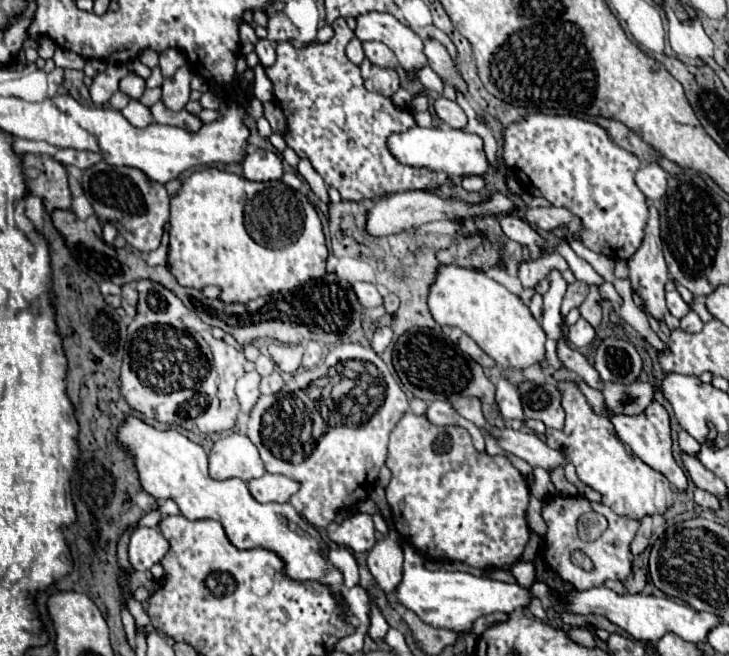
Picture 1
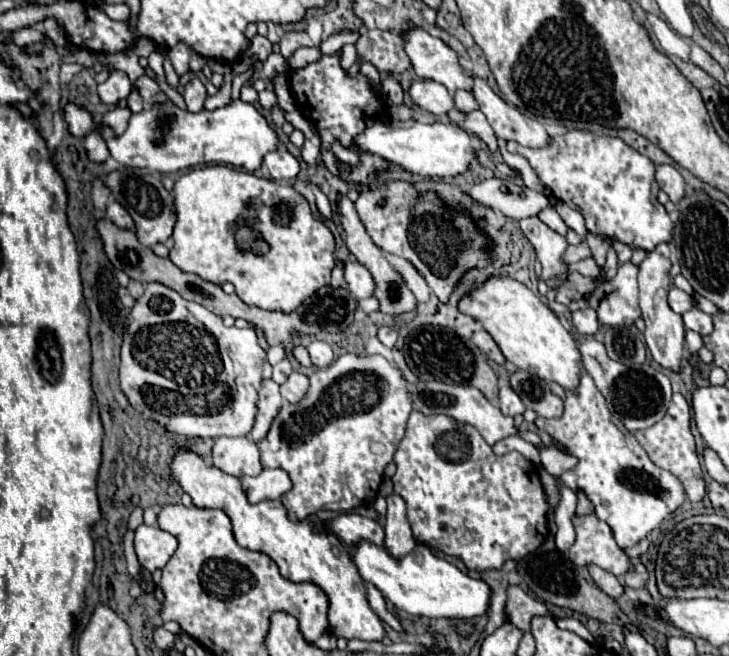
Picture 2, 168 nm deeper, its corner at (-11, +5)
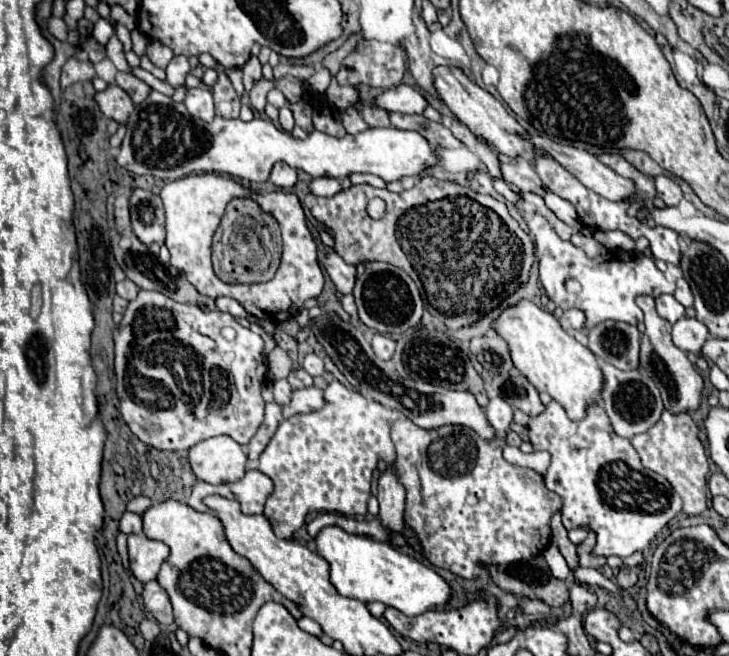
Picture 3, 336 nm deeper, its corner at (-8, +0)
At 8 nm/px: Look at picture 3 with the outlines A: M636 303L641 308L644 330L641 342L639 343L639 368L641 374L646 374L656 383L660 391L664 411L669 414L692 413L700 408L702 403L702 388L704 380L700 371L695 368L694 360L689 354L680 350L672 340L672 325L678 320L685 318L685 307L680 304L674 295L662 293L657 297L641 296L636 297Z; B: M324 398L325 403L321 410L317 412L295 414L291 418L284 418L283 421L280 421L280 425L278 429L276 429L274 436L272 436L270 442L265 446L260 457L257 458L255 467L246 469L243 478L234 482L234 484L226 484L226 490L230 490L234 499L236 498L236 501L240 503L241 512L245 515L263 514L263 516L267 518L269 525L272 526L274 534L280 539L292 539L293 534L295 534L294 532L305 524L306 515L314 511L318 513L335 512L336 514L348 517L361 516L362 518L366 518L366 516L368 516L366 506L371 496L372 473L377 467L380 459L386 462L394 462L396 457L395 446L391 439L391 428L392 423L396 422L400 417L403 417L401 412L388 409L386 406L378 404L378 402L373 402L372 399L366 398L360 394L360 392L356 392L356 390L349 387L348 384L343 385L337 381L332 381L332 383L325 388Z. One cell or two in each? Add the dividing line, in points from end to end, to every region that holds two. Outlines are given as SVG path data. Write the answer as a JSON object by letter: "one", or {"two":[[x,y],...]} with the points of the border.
{"A":{"two":[[655,297],[655,310],[672,324]]},"B":{"two":[[254,467],[265,473],[272,483],[271,491],[263,505],[263,513]]}}

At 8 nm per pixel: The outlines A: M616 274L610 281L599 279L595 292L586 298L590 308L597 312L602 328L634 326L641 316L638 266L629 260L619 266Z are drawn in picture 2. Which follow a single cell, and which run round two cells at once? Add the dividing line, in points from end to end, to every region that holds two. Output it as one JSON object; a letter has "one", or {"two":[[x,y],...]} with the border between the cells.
{"A":"one"}

